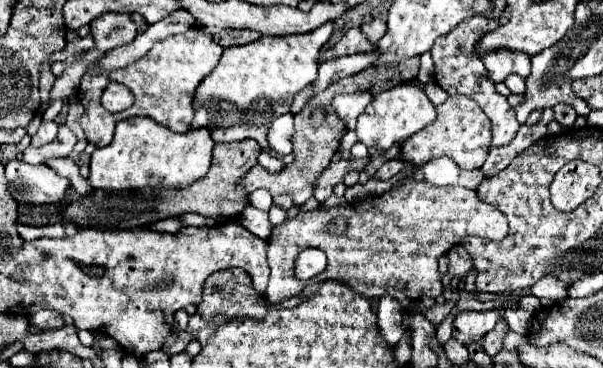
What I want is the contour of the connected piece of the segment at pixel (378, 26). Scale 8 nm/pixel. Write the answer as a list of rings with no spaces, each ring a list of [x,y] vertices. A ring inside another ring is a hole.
[[[374,19],[370,23],[362,23],[360,31],[366,35],[366,39],[372,41],[372,45],[376,45],[382,39],[382,35],[386,33],[386,23],[380,19]]]

